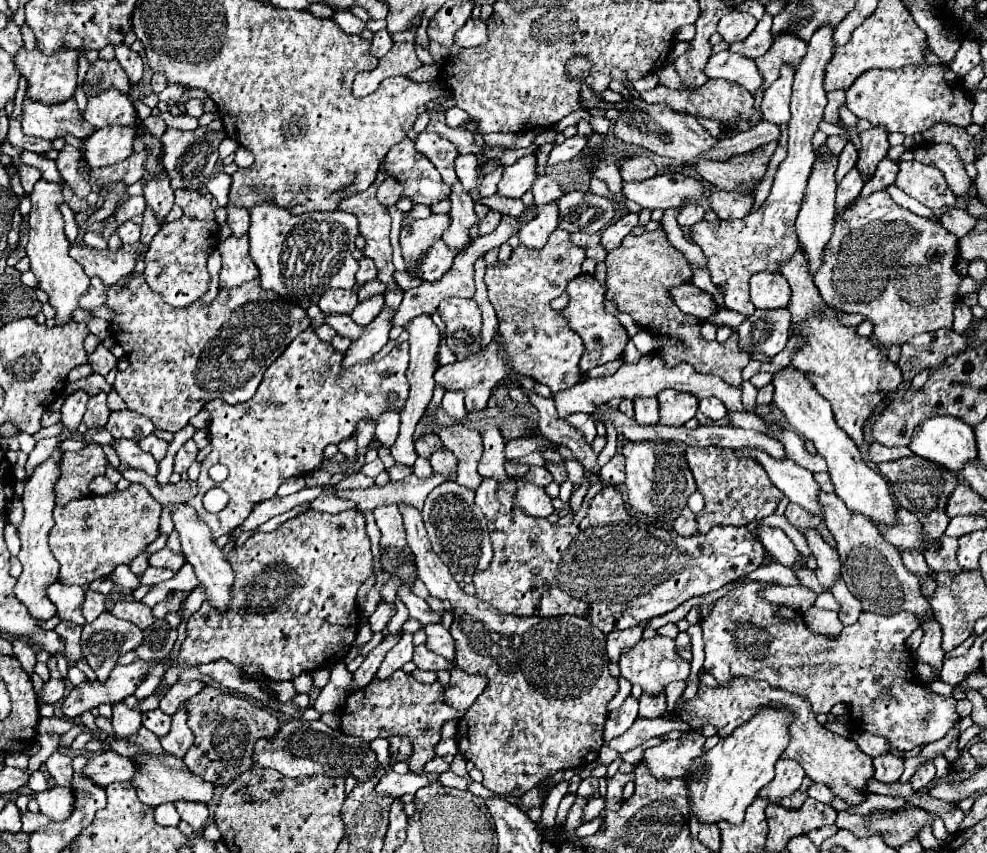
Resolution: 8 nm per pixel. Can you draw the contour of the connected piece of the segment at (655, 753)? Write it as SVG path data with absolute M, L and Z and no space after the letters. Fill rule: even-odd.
M698 732L686 734L678 740L662 742L644 754L644 762L656 778L678 778L684 776L690 764L702 756L704 736Z

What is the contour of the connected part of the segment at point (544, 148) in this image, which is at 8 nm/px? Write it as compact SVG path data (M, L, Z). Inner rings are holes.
M550 142L550 143L544 144L539 148L539 150L536 154L537 165L538 165L538 174L541 176L546 175L545 164L548 160L548 156L550 154L551 150L553 149L554 145L555 145L555 142Z

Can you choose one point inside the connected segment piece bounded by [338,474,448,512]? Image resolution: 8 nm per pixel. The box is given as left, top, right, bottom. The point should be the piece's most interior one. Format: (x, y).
(413, 490)

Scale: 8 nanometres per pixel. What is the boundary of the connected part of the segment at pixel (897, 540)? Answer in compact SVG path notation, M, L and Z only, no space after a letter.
M898 508L896 510L896 522L894 524L878 524L878 532L884 536L886 542L894 544L896 548L920 548L924 550L924 540L920 536L920 520L912 516L912 512Z

